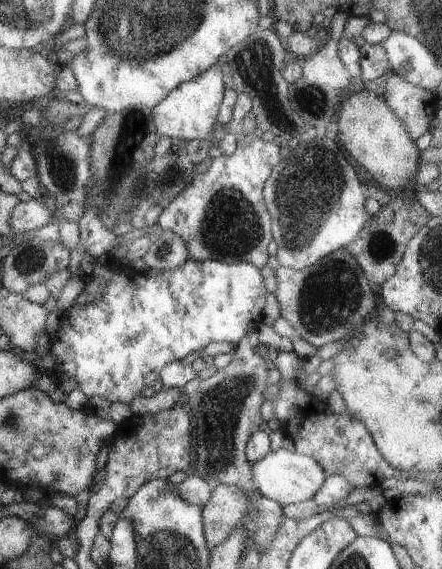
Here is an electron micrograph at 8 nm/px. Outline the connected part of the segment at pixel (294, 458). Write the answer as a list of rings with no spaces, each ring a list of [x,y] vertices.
[[[280,448],[277,451],[271,451],[251,465],[253,471],[254,487],[264,496],[271,500],[281,503],[283,506],[288,503],[300,503],[307,499],[314,499],[320,487],[333,477],[330,473],[324,471],[324,467],[314,459],[314,457],[288,449]]]

